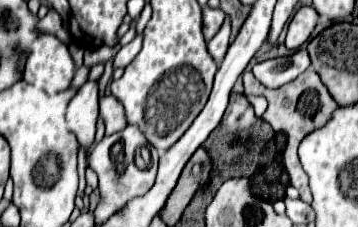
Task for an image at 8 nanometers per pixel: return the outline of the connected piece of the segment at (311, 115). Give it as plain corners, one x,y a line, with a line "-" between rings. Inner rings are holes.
309,67
305,73
301,73
297,79
293,79
293,81
289,81
287,85
277,87
277,89
269,89
269,87
261,85
261,83
253,77
253,73
247,69
247,71
243,73
243,85
245,85
245,93
247,93
247,95
263,95
263,97
269,101
269,107
267,107
263,119
269,121
275,131
285,133
287,145
285,145
285,149
283,149
283,167
285,167
287,173
289,173
291,185
299,189
301,199
305,199
305,203
311,203
309,185
307,185
307,175
305,175
305,171
301,169
301,163
299,163
299,159
297,159
297,147
299,147
301,139
303,139
309,131
315,131
317,127
321,127
323,123
329,121
329,115
333,113
333,107
337,107
335,99
329,95
327,87
321,83
319,75
317,75
311,67

